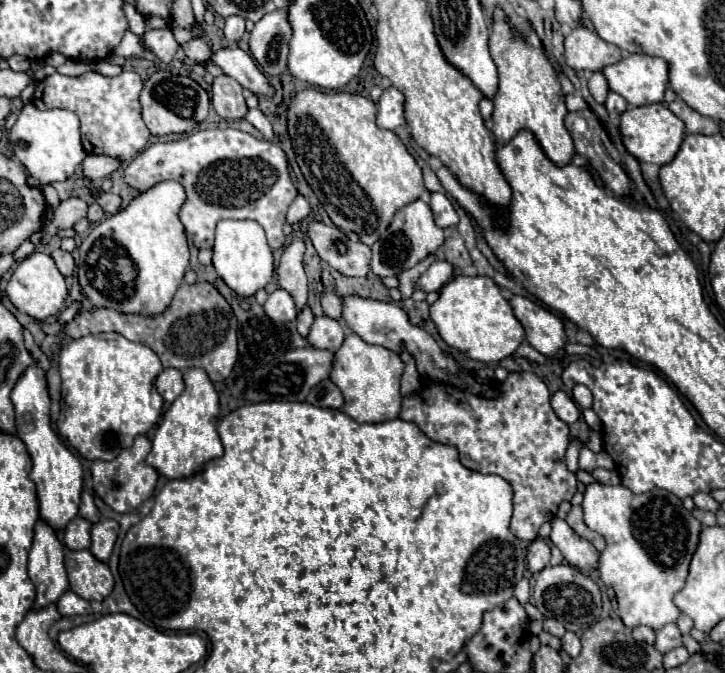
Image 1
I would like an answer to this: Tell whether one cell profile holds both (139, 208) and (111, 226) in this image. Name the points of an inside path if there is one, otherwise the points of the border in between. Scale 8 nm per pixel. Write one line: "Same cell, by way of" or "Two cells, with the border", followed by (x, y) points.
Same cell, by way of (125, 222)

